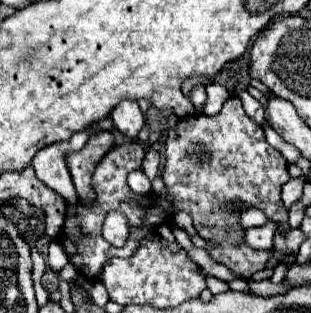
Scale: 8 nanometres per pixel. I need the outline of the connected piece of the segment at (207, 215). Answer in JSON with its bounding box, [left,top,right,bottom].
[59,96,289,280]

